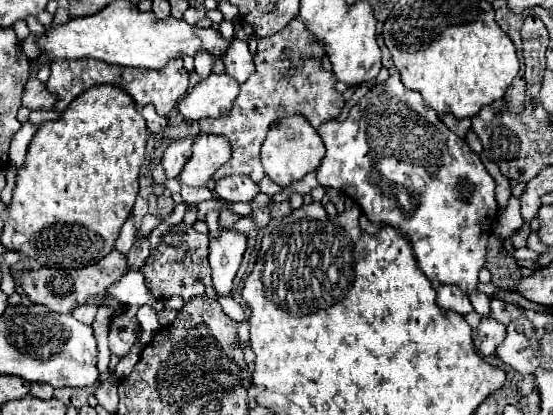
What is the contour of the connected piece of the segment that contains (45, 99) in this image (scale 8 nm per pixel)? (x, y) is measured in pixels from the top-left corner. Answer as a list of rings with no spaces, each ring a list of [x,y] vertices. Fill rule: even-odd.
[[[29,79],[23,91],[23,105],[29,109],[51,109],[57,103],[57,95],[51,93],[39,79]]]

